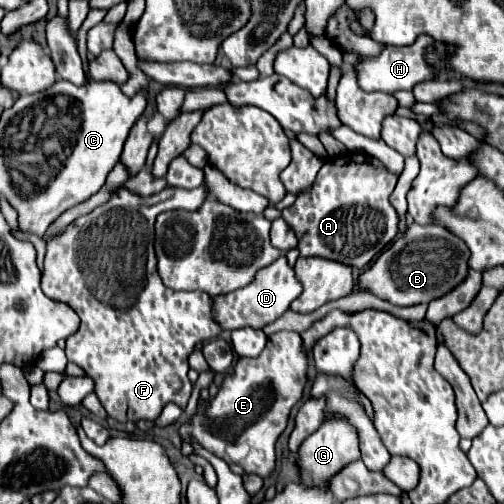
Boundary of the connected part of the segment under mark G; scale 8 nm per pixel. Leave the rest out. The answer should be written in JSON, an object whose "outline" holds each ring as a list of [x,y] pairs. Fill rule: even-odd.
{"outline":[[[339,416],[325,420],[317,432],[313,432],[299,448],[297,456],[297,468],[301,476],[301,484],[305,486],[317,486],[327,488],[331,478],[341,472],[349,462],[359,460],[359,446],[357,446],[357,434],[353,432],[353,426],[347,426],[347,422]]]}

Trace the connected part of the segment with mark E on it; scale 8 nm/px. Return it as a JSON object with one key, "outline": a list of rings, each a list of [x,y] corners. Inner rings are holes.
{"outline":[[[297,332],[271,334],[257,358],[239,358],[235,362],[217,396],[207,400],[209,408],[205,412],[195,410],[193,418],[177,428],[181,442],[197,442],[227,464],[239,464],[247,474],[267,478],[275,468],[275,442],[287,426],[291,408],[303,394],[305,370],[307,354],[301,350],[301,336]]]}

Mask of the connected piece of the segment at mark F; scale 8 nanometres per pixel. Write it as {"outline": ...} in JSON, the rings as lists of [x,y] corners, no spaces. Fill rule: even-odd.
{"outline":[[[199,186],[197,190],[165,188],[159,194],[151,196],[139,196],[127,188],[121,188],[113,194],[109,202],[77,218],[61,234],[47,240],[41,272],[41,290],[49,298],[69,304],[81,318],[79,330],[67,338],[65,348],[67,360],[81,366],[85,374],[95,380],[95,394],[101,406],[111,418],[123,424],[137,420],[153,422],[167,402],[173,402],[185,410],[189,396],[193,392],[193,384],[187,378],[189,370],[187,356],[195,350],[199,342],[215,340],[221,334],[219,326],[209,318],[211,296],[205,292],[175,292],[163,286],[157,274],[157,258],[153,250],[155,238],[153,224],[157,214],[167,210],[197,210],[205,200],[207,194],[203,186]]]}

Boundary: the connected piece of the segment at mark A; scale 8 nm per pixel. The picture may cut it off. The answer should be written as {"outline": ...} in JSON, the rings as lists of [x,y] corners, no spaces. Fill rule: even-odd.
{"outline":[[[345,154],[325,160],[313,188],[301,192],[293,206],[283,210],[283,220],[293,228],[301,256],[321,256],[365,268],[399,234],[399,214],[389,204],[397,176],[367,154]]]}

